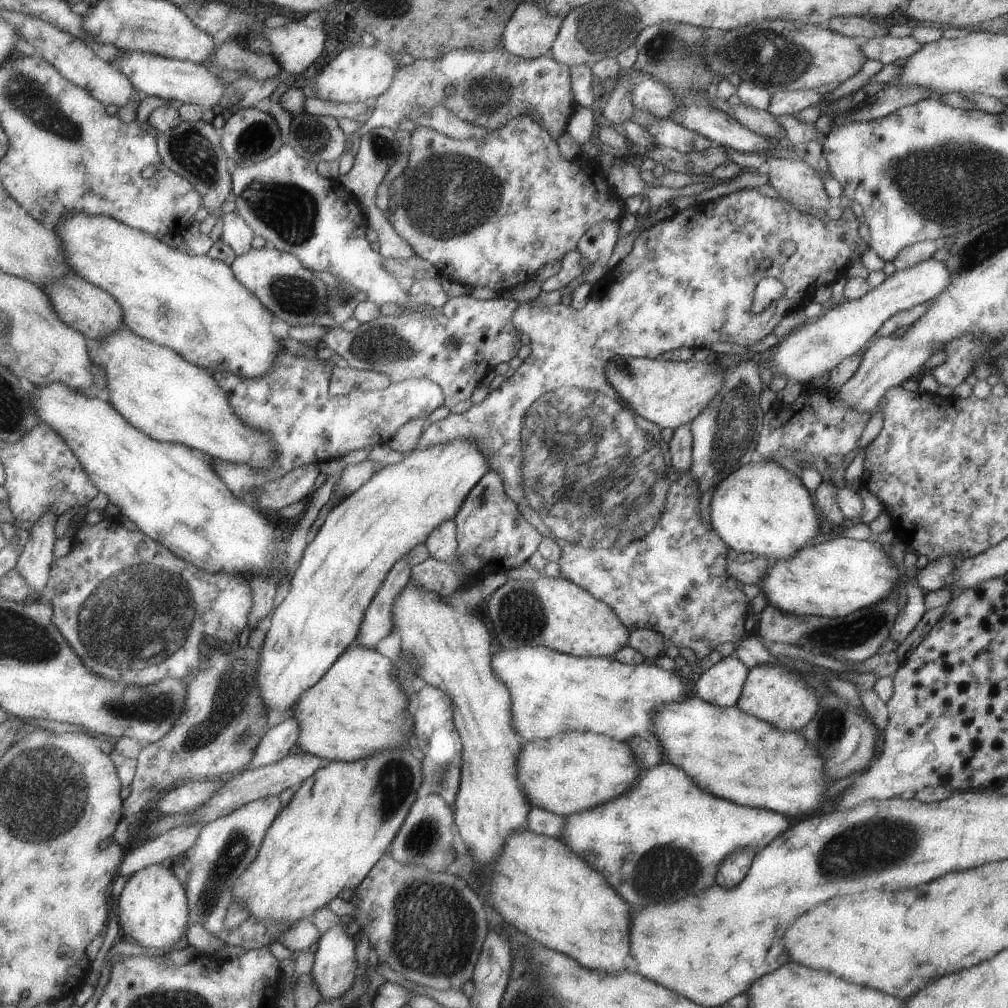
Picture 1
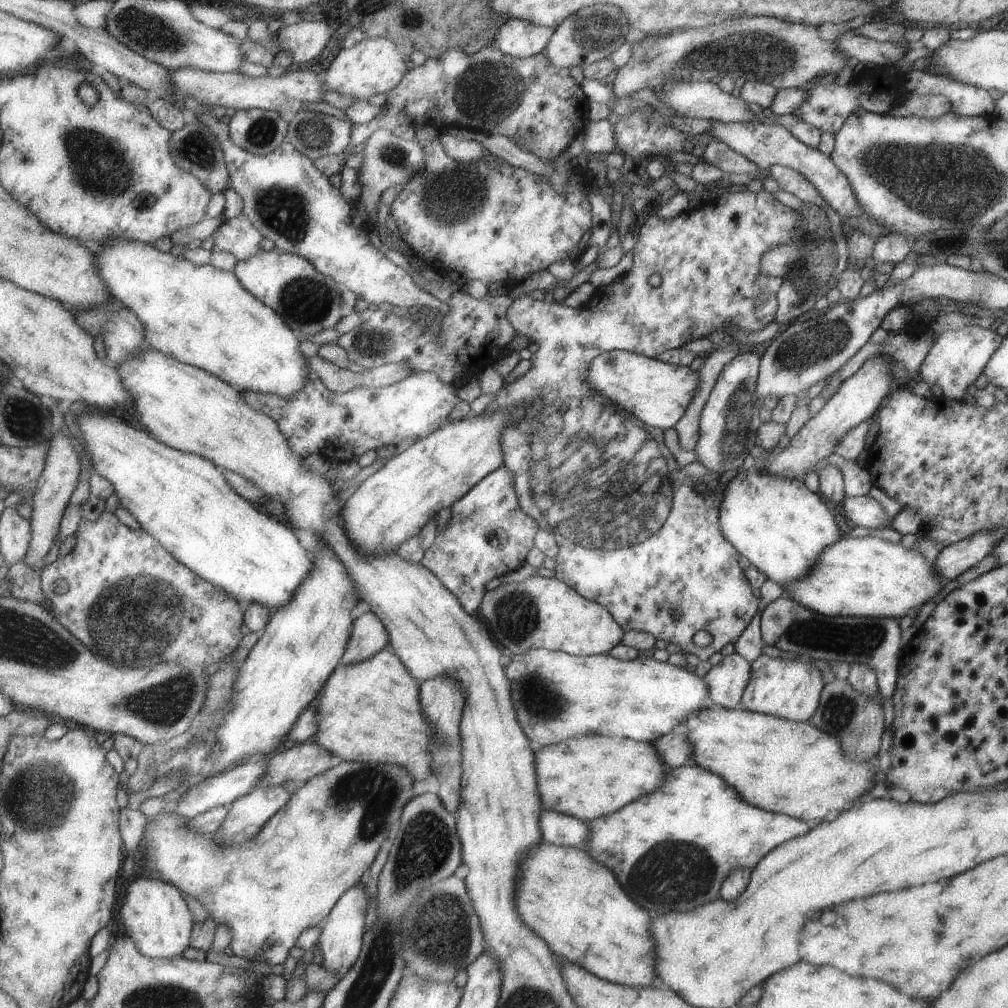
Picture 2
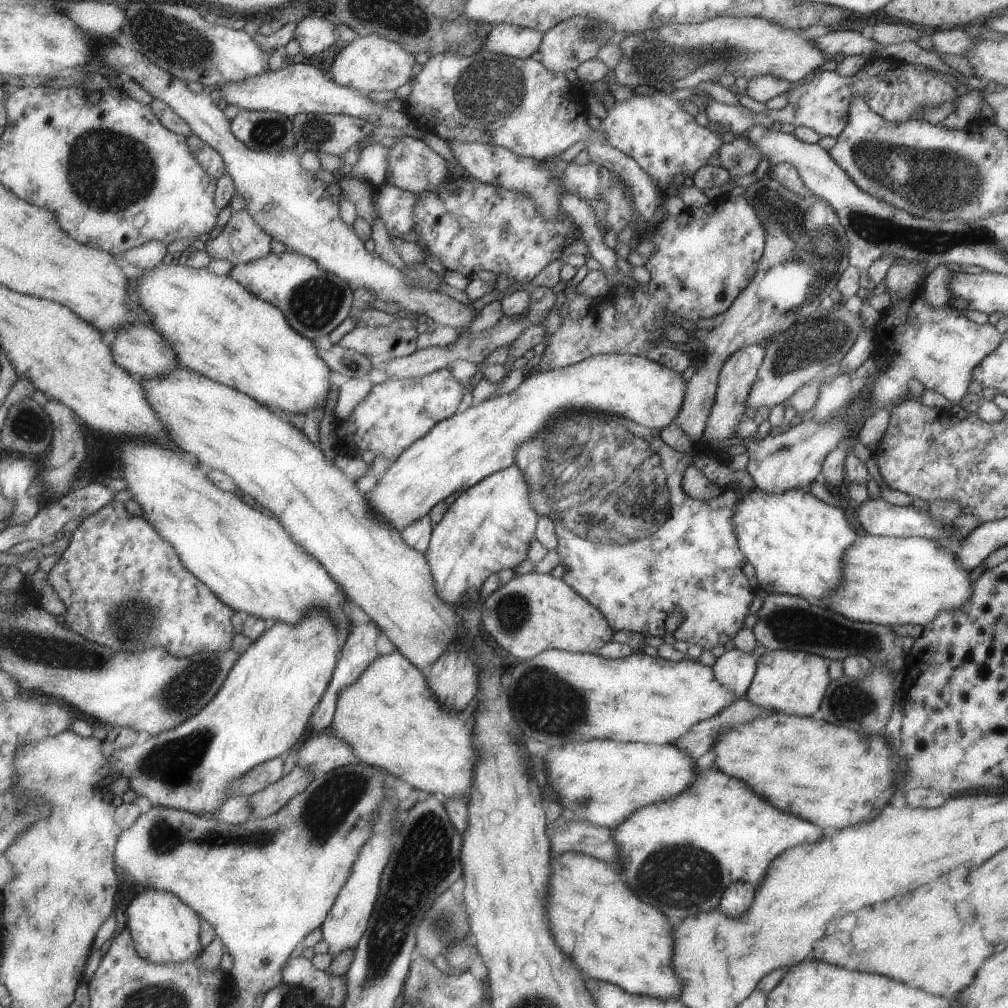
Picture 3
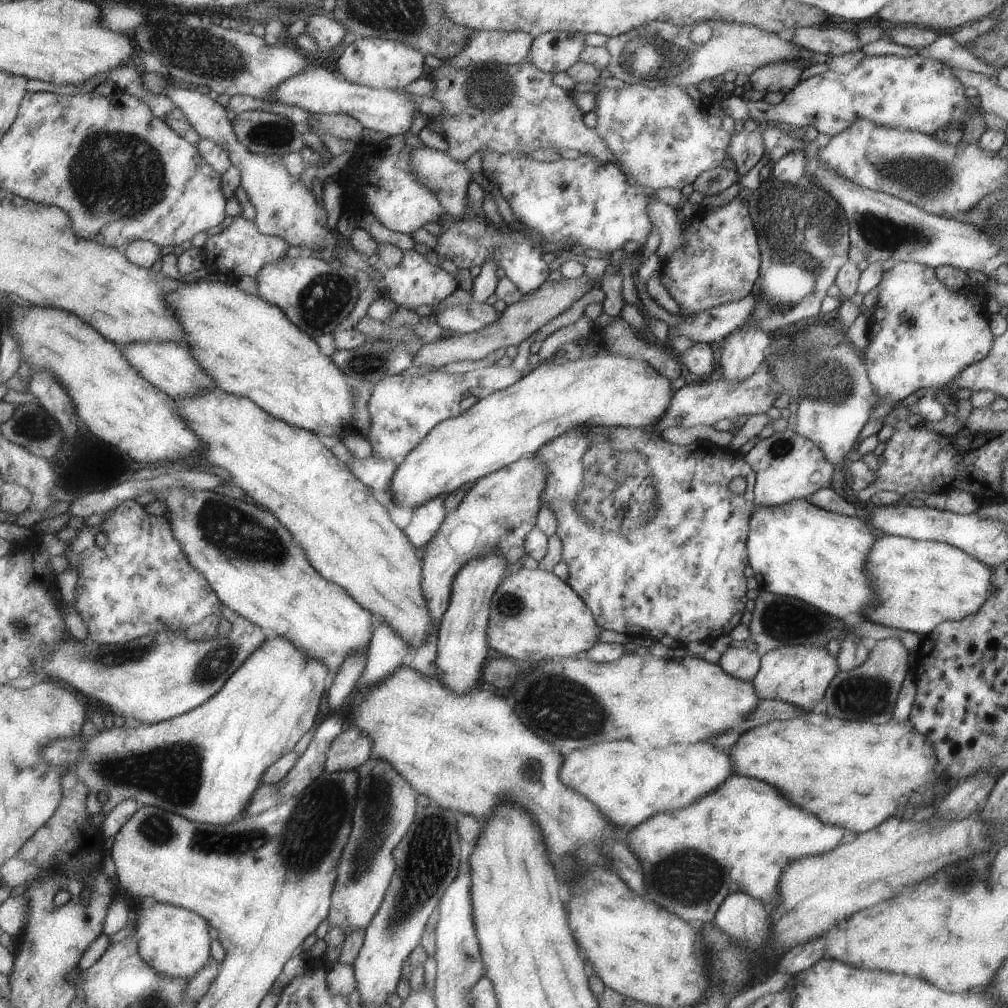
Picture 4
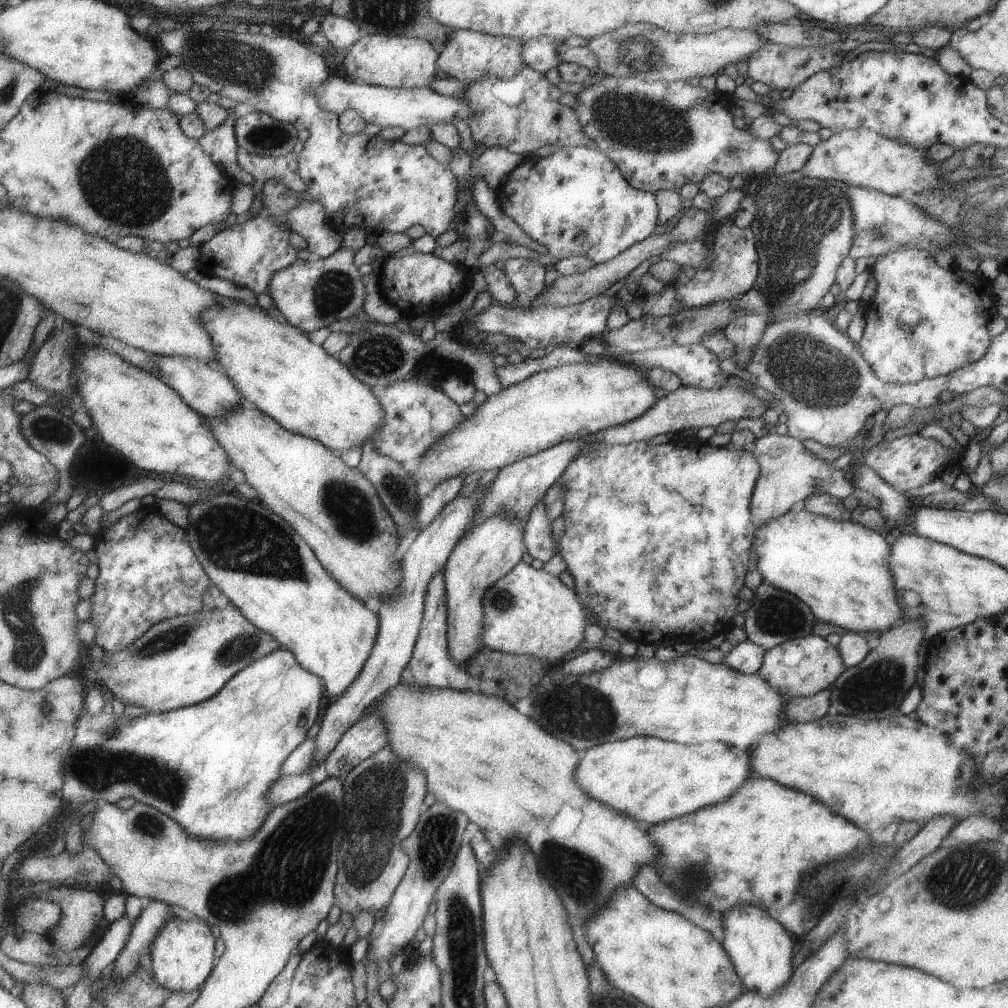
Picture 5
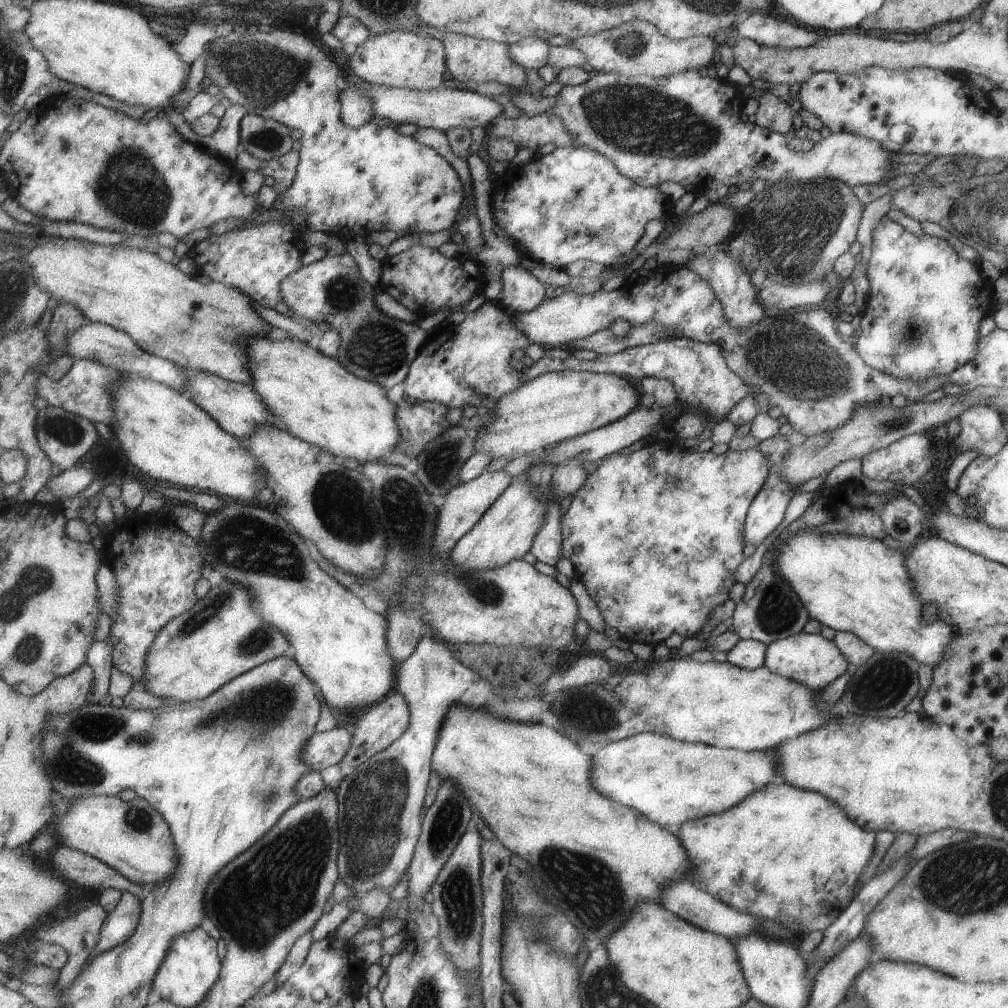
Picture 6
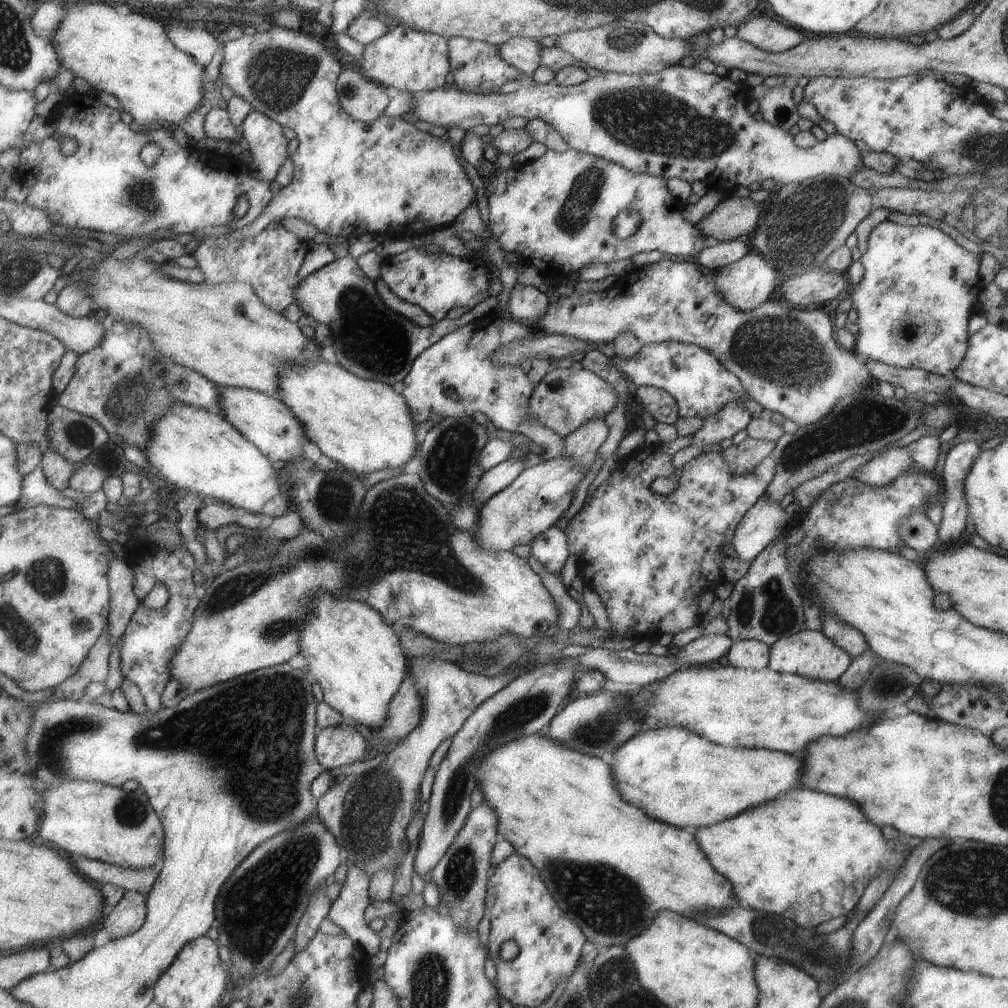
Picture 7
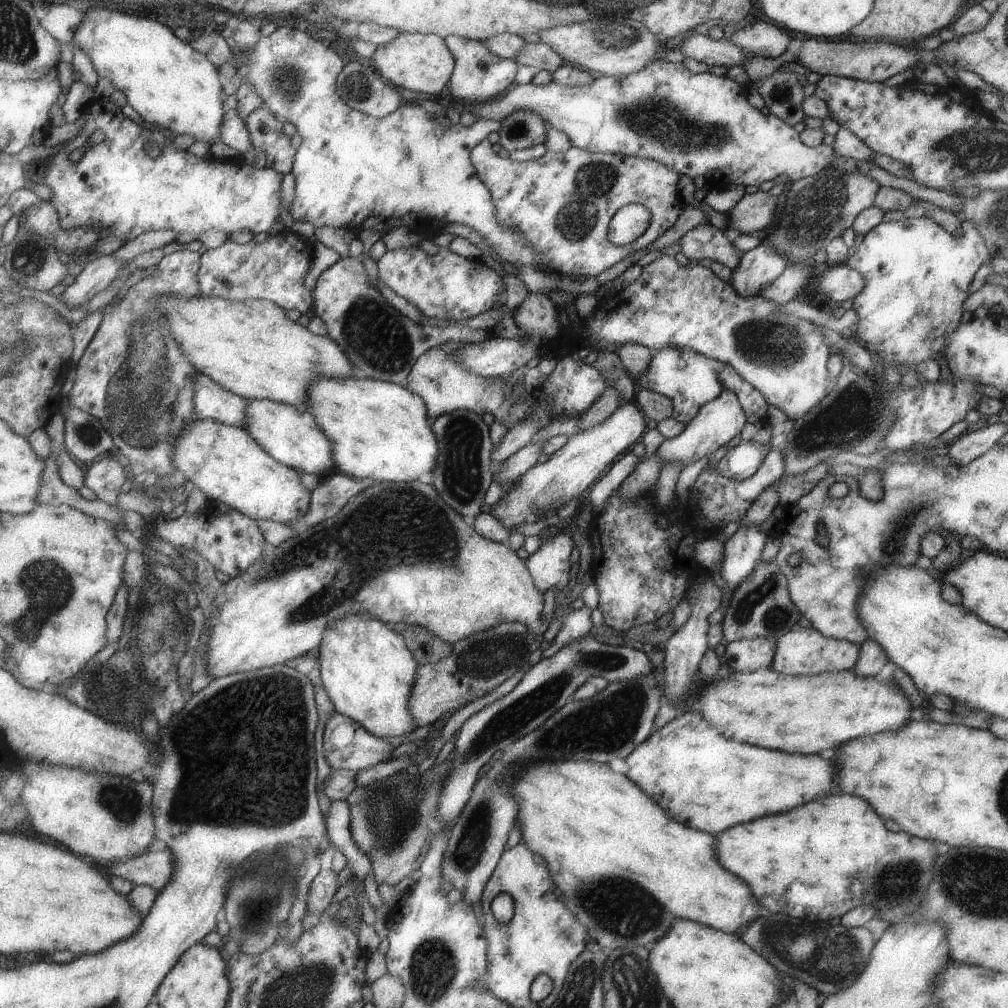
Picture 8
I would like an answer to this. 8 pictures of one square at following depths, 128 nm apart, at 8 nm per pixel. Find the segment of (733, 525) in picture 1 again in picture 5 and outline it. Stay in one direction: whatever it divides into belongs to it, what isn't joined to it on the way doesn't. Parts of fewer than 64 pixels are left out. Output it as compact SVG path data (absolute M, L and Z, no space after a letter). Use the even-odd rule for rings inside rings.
M805 509L797 512L788 510L760 524L753 538L750 547L755 552L755 566L762 582L808 604L817 620L857 634L873 631L882 634L885 629L903 620L888 569L888 539L881 538L875 529L850 520L838 521L816 515Z

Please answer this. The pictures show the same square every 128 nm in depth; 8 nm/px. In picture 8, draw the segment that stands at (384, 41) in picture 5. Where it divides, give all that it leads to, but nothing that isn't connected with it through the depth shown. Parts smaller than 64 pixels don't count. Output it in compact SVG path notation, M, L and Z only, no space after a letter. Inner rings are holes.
M404 32L394 41L379 45L371 58L373 68L398 88L407 88L424 94L439 94L455 72L455 55L447 41L437 33Z

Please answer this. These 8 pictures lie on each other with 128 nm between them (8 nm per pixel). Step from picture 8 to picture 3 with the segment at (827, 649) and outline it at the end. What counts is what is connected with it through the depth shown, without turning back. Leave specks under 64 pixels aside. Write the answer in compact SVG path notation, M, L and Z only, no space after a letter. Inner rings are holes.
M769 650L757 658L756 672L743 699L774 713L812 717L818 710L829 684L827 660L813 654L791 650Z

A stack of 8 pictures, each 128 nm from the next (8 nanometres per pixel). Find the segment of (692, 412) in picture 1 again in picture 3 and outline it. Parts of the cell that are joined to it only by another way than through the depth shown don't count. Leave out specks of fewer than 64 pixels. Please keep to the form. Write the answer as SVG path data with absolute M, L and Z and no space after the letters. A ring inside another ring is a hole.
M597 354L584 362L558 370L544 372L537 369L535 374L523 379L516 390L496 395L469 407L462 414L439 422L430 434L415 442L402 457L389 465L375 490L366 494L367 499L387 522L394 523L403 531L413 522L418 522L419 518L426 518L439 502L444 502L454 492L465 492L485 478L514 466L518 461L518 450L531 442L535 434L551 426L553 418L567 412L597 412L608 417L627 418L641 427L661 431L677 417L681 409L686 390L686 382L681 375L644 356L629 354Z

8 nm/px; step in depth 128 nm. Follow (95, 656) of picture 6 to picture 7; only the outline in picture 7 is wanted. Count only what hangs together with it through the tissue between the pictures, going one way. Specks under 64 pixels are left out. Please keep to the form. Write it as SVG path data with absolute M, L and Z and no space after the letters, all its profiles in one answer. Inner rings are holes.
M124 559L112 561L109 575L111 612L108 624L111 646L115 650L117 640L121 640L121 636L126 633L132 617L140 607L140 601L135 594L135 570L131 562Z

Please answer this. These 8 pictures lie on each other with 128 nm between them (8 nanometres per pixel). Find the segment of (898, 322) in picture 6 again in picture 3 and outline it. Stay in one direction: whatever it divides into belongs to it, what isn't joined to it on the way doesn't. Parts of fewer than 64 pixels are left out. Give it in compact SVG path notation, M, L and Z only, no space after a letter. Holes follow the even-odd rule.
M899 264L891 267L885 274L883 280L885 292L890 296L896 295L896 303L890 305L885 309L885 312L879 316L879 321L876 324L875 340L876 349L874 356L879 356L879 363L885 370L878 370L877 373L869 377L866 387L868 393L868 402L866 407L866 414L863 416L858 429L856 429L855 436L858 442L861 442L864 447L871 446L885 434L888 426L889 410L893 406L897 406L899 402L907 400L910 396L907 384L909 380L917 380L927 390L941 394L951 405L958 404L961 398L967 393L967 386L971 384L971 370L990 354L1001 342L1003 334L1000 334L995 326L989 323L977 325L964 316L957 314L955 308L944 304L943 306L933 307L927 304L921 292L924 287L925 276L927 276L927 269L922 264L901 265Z

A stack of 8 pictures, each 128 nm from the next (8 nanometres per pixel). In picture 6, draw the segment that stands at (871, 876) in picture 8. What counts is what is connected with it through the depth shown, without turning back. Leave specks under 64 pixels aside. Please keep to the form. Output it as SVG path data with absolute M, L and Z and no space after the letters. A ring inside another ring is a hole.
M781 781L771 783L763 789L754 790L747 794L735 806L724 810L719 814L705 815L701 818L694 818L690 821L682 822L675 830L675 836L679 839L681 846L687 851L690 869L686 872L685 878L690 879L695 886L701 887L707 894L713 898L719 899L723 904L738 910L739 912L749 912L753 916L761 916L763 919L777 923L784 931L787 931L795 938L801 938L809 934L812 930L826 929L837 915L847 906L847 903L855 896L857 890L853 889L855 880L862 872L863 867L867 864L873 854L875 844L875 833L873 831L863 830L855 826L833 802L827 800L825 796L817 792L807 792L799 788L788 785Z

